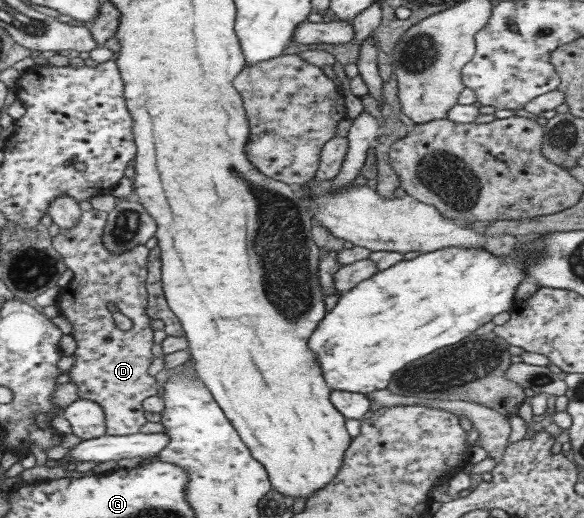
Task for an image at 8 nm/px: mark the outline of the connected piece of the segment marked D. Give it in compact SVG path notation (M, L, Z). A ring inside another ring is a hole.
M94 208L82 211L77 224L71 228L60 228L59 234L52 237L52 244L59 255L63 257L68 269L73 271L72 280L61 288L57 306L60 315L73 325L70 335L75 339L77 348L72 354L75 364L66 373L64 380L77 385L78 399L89 399L99 403L105 411L107 423L106 434L114 436L128 436L139 433L139 428L147 423L143 401L145 398L157 395L157 381L155 376L150 375L149 366L154 359L151 352L153 342L153 328L150 326L152 320L148 316L148 295L146 279L148 276L148 249L145 244L139 244L131 250L115 255L105 249L103 244L103 229L106 225L108 213ZM113 303L125 317L133 322L131 329L119 329L119 325L113 320L113 313L107 307Z

